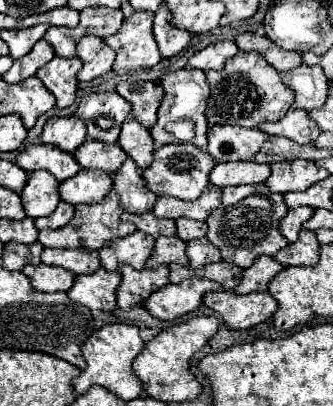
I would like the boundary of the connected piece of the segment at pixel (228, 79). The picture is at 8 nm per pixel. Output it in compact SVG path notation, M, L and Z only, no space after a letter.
M239 51L225 63L221 71L209 71L207 83L211 95L205 109L205 117L211 125L233 123L241 127L257 127L259 123L281 119L295 103L295 95L283 85L281 73L273 69L265 61L265 57L255 51Z

